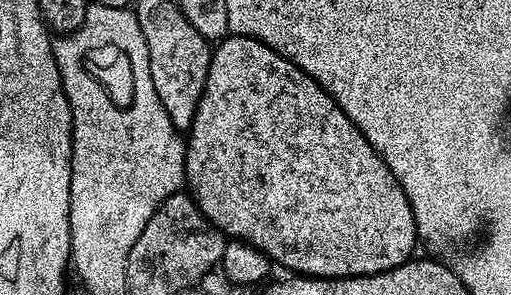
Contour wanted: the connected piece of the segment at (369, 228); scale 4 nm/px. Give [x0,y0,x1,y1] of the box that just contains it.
[185,35,417,277]

